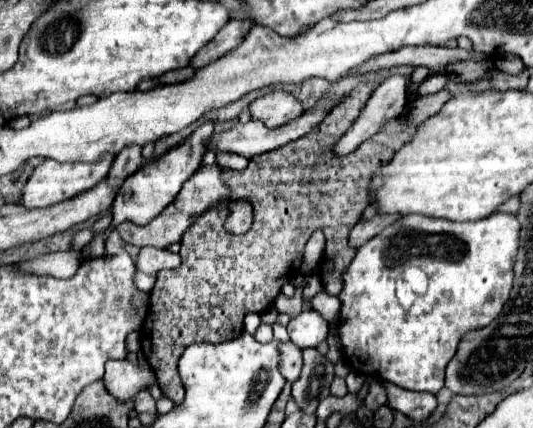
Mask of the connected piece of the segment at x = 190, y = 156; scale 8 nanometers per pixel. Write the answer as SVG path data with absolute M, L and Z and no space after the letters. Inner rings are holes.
M194 131L180 147L170 149L170 153L166 153L166 157L162 157L162 161L158 161L158 165L150 165L150 169L142 169L142 171L136 171L134 175L130 175L114 199L113 220L105 231L105 240L114 227L124 221L130 221L134 225L146 225L154 217L158 217L158 213L162 213L174 201L182 183L200 167L204 151L206 149L202 143L202 135L196 135L196 131Z

